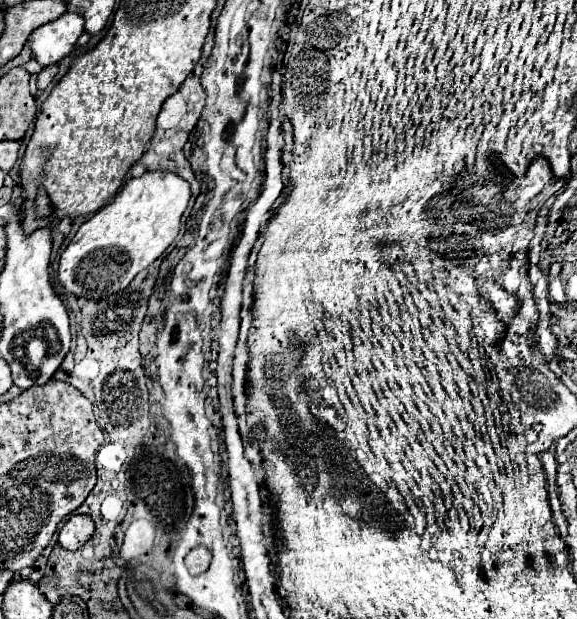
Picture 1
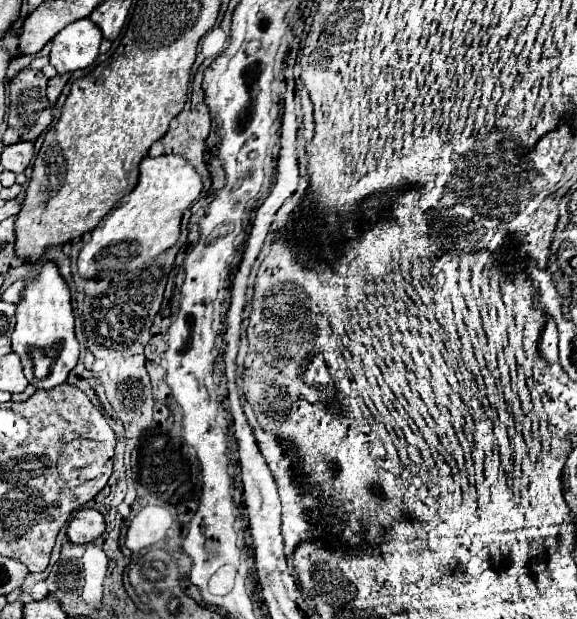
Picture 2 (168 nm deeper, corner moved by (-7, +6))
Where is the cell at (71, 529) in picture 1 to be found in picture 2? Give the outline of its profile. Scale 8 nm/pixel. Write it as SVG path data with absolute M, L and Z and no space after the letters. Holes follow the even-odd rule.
M82 508L68 526L68 538L74 544L90 544L102 532L104 532L104 516L92 508Z

